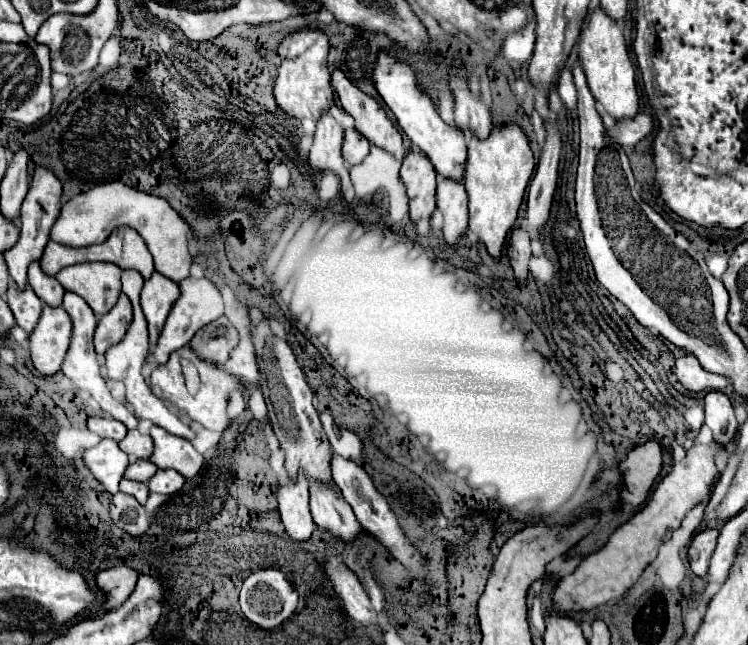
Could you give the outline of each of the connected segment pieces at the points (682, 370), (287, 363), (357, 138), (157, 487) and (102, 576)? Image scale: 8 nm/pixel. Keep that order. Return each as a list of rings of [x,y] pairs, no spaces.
[[[692,354],[676,360],[676,380],[692,394],[698,394],[702,390],[722,392],[728,384],[728,378],[702,370],[702,366],[698,366],[698,360]]]
[[[252,316],[252,326],[250,334],[254,340],[256,356],[258,356],[258,366],[262,374],[262,392],[266,396],[268,404],[268,418],[274,428],[274,434],[280,442],[280,448],[284,450],[284,466],[288,472],[288,478],[296,482],[298,472],[302,470],[308,480],[318,480],[324,484],[332,482],[330,474],[330,460],[332,460],[332,448],[326,438],[326,432],[318,420],[318,412],[312,404],[312,390],[304,380],[304,374],[296,362],[296,356],[292,348],[284,342],[278,340],[266,318],[256,318]]]
[[[354,128],[346,130],[344,134],[344,144],[342,144],[342,156],[348,164],[360,164],[370,150],[370,144],[362,134],[358,134]]]
[[[158,470],[148,480],[148,490],[150,492],[160,492],[160,494],[174,494],[184,486],[184,482],[186,480],[174,470]]]
[[[116,566],[96,574],[96,588],[104,594],[104,600],[98,610],[106,612],[120,606],[130,596],[130,590],[134,590],[136,582],[138,572],[128,566]]]

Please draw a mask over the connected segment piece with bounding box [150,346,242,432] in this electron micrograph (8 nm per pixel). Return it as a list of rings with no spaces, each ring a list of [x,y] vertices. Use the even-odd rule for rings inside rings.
[[[186,346],[170,354],[170,360],[166,364],[154,368],[150,376],[150,388],[154,386],[162,392],[164,402],[170,402],[174,408],[186,412],[190,420],[216,432],[224,432],[224,428],[230,424],[230,418],[226,414],[228,394],[232,390],[242,390],[242,384],[232,374],[224,372],[218,366],[210,366],[210,362],[202,362],[200,358],[194,358],[194,354],[186,350]],[[192,380],[196,380],[194,388],[188,386],[192,384]]]

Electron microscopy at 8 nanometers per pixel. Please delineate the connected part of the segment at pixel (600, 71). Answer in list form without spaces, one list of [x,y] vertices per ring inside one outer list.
[[[600,6],[588,12],[578,36],[578,58],[588,80],[588,88],[596,102],[612,118],[634,118],[638,112],[638,92],[634,84],[634,68],[626,50],[624,34],[614,18],[610,18]]]

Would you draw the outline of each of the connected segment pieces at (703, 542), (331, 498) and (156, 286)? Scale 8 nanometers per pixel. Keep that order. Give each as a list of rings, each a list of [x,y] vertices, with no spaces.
[[[702,530],[692,538],[692,544],[688,548],[688,562],[690,562],[690,570],[700,578],[706,576],[706,566],[710,554],[714,552],[716,538],[718,538],[718,530]]]
[[[310,482],[310,510],[316,526],[322,532],[328,532],[332,540],[348,544],[362,532],[362,524],[334,484],[318,486],[318,482]]]
[[[154,272],[142,288],[140,304],[144,310],[144,316],[148,320],[148,334],[150,334],[150,346],[156,346],[158,334],[162,332],[162,326],[166,322],[166,316],[176,302],[178,286],[176,282],[170,282],[168,278],[162,278],[162,274]]]

